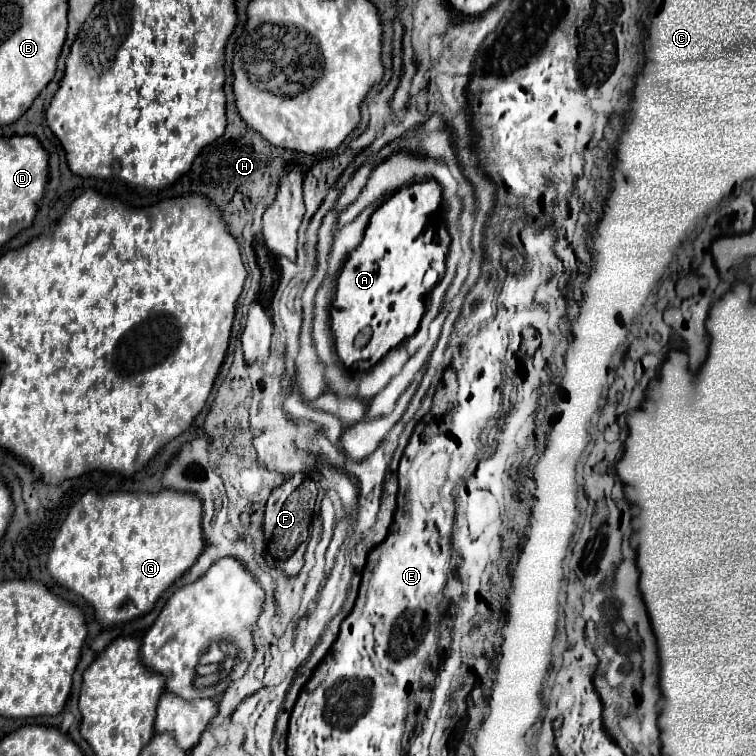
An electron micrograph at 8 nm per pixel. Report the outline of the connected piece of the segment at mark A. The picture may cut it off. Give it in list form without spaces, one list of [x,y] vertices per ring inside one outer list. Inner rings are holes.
[[[429,180],[397,190],[371,214],[361,244],[347,256],[329,310],[335,352],[347,370],[369,370],[389,350],[417,332],[427,300],[423,276],[433,268],[439,278],[443,278],[445,256],[451,240],[445,224],[437,220],[439,206],[441,188],[437,182]],[[365,326],[373,328],[373,336],[363,350],[357,350],[353,340]]]

